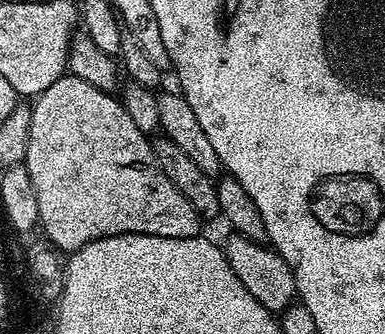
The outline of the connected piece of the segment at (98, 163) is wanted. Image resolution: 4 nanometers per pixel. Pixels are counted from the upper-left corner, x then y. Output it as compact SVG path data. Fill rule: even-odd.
M66 75L60 77L47 91L38 93L31 105L33 114L31 115L31 133L27 139L27 155L23 162L27 175L31 179L31 187L35 191L35 199L39 203L39 229L47 238L50 245L62 254L68 255L76 249L81 249L87 243L98 241L104 237L114 237L124 233L146 233L147 235L159 235L160 237L170 237L171 239L187 239L188 237L198 236L202 232L203 218L179 195L179 187L163 175L163 171L157 162L157 156L153 154L153 141L139 127L135 127L135 119L125 110L124 104L114 94L104 93L102 89L91 87L83 79Z

